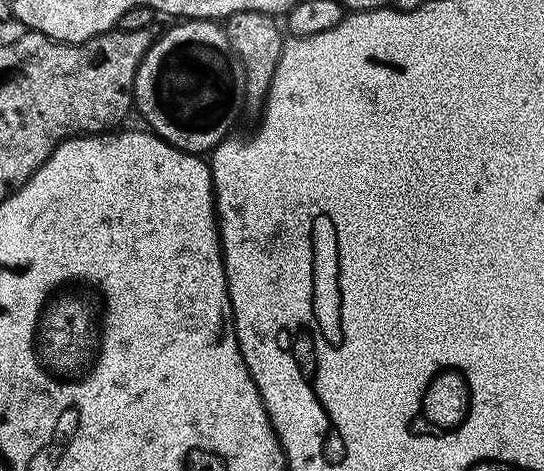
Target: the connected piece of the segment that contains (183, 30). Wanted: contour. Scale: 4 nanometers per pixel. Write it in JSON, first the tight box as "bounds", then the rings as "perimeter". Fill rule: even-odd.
{"bounds":[133,19,243,157],"perimeter":[[[186,19],[174,23],[166,35],[150,42],[137,67],[133,102],[136,113],[150,123],[152,134],[188,155],[201,157],[232,132],[233,110],[243,87],[239,79],[228,75],[229,38],[220,22]]]}

